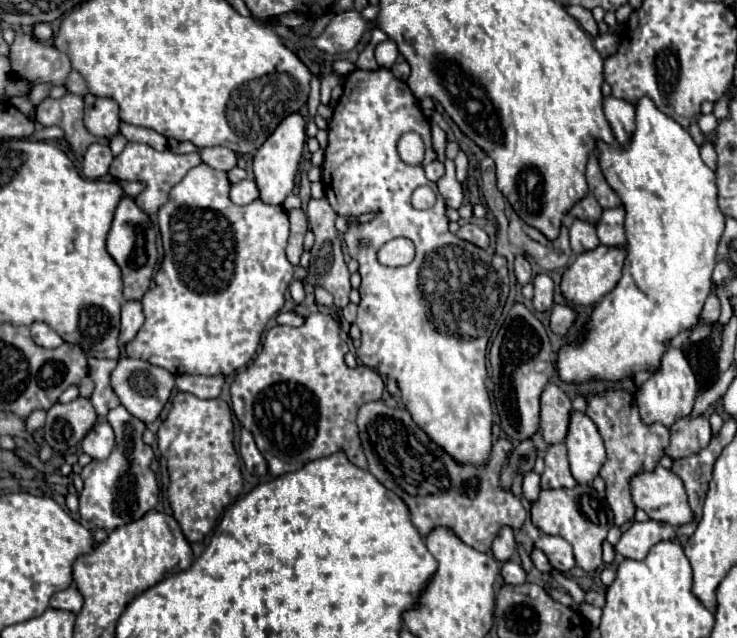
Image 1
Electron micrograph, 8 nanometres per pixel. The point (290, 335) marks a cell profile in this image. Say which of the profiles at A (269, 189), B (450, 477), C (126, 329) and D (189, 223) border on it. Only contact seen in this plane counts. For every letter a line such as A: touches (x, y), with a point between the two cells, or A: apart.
A: apart
B: touches (358, 430)
C: apart
D: touches (256, 351)

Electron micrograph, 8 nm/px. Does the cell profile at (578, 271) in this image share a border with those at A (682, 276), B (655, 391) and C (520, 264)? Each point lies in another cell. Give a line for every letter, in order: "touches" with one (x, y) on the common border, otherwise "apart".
A: touches (619, 278)
B: apart
C: apart

